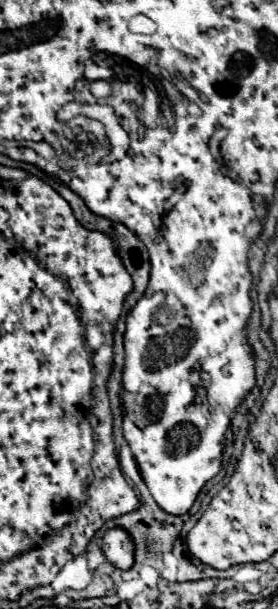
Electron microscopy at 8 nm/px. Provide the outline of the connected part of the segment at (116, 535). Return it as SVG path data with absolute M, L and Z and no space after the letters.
M111 528L103 536L103 554L121 570L133 566L133 542L123 528Z

